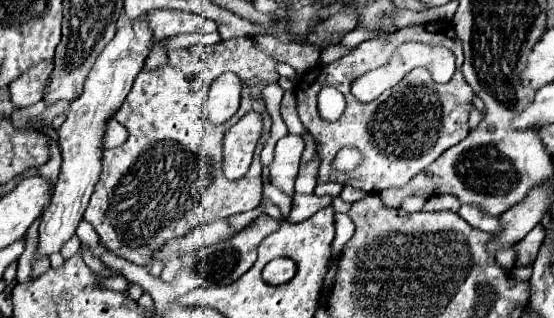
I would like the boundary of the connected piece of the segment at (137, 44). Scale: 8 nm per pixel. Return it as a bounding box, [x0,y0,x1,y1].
[38,19,152,259]

